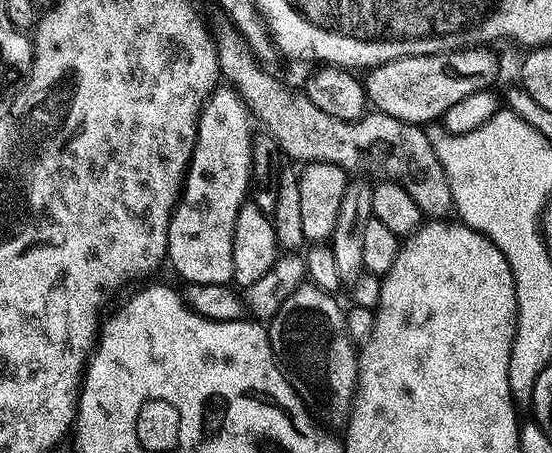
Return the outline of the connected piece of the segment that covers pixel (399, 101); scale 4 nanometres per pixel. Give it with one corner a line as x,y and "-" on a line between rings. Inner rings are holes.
471,48
469,50
448,50
445,54
414,54
411,58
397,58
379,66
369,67
365,71
364,85
369,105
379,114
396,116
401,122
415,124
434,124
442,114
452,108
464,96
472,92
493,87
498,78
498,58
490,48

